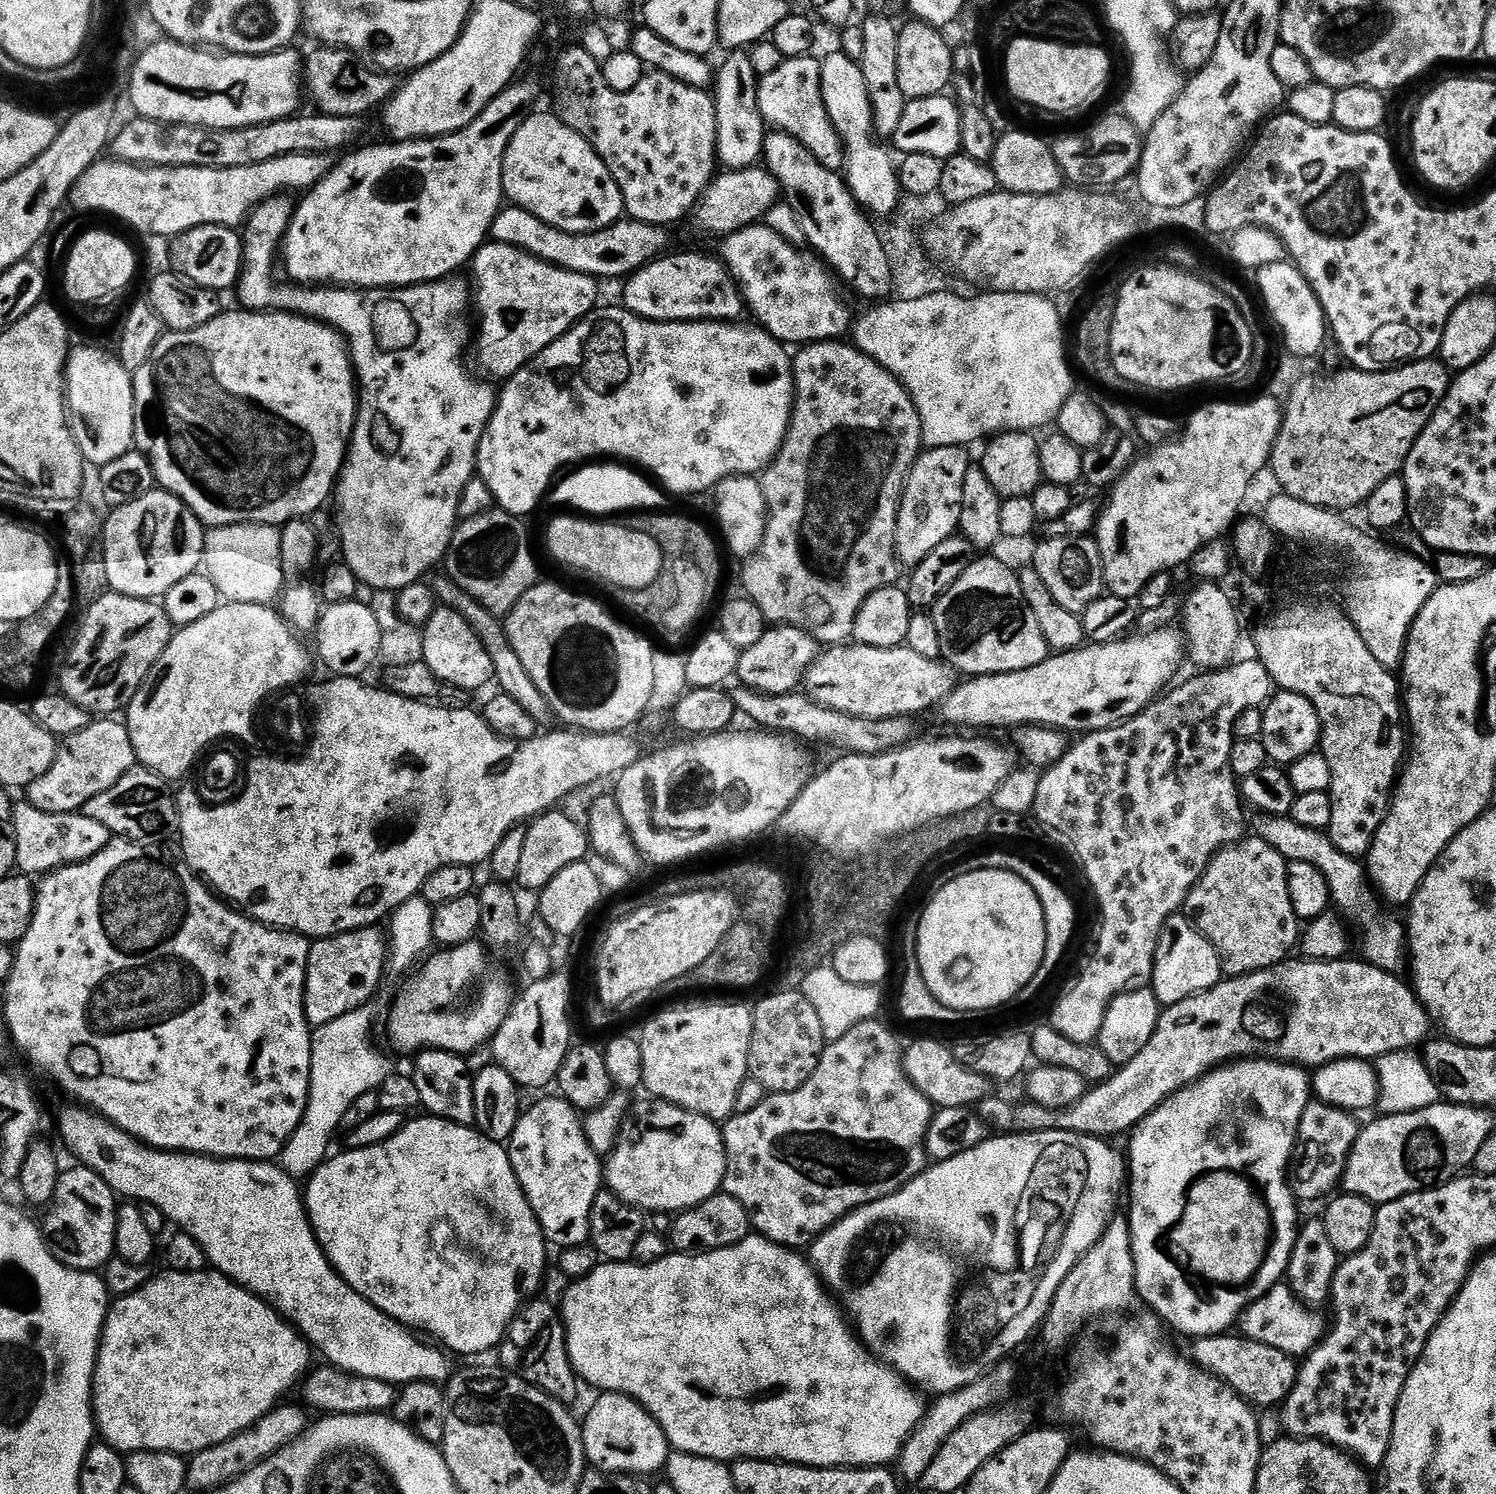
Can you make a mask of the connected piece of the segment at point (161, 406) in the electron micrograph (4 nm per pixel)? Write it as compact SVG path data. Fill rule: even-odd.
M239 310L240 312L221 311L220 315L215 316L210 322L206 322L206 326L202 326L198 330L190 330L189 332L168 332L161 336L156 353L148 359L146 366L142 366L134 373L132 381L132 389L134 390L134 441L135 447L143 452L149 460L152 461L152 468L156 471L157 485L163 491L174 494L179 500L192 511L205 529L225 528L226 526L234 526L235 524L271 524L273 526L283 526L292 520L302 520L312 518L312 515L323 506L328 500L328 495L333 495L334 489L337 487L338 481L342 475L342 469L346 463L346 457L350 447L352 431L356 429L356 414L358 411L358 381L356 378L356 369L352 366L352 358L349 349L346 347L346 341L339 332L330 324L323 323L319 320L310 320L303 316L295 315L291 312L283 310ZM188 480L193 480L198 487L204 492L188 492Z

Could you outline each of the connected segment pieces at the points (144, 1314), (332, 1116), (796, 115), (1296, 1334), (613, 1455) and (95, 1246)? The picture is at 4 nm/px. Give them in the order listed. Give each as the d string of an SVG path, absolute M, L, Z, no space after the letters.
M171 1270L165 1273L165 1276L160 1276L157 1280L149 1279L133 1296L117 1299L114 1306L108 1309L108 1316L104 1319L104 1332L100 1336L100 1356L96 1360L94 1385L96 1426L103 1443L121 1454L172 1452L176 1456L191 1458L197 1452L205 1452L207 1448L217 1448L219 1444L232 1440L249 1428L255 1428L261 1418L270 1415L283 1401L280 1399L283 1398L284 1392L290 1391L296 1383L299 1385L309 1375L313 1367L311 1364L314 1352L308 1341L287 1323L271 1304L267 1304L259 1296L252 1295L227 1276L213 1274L208 1270L198 1274L182 1274Z
M361 1006L355 1012L348 1012L342 1018L315 1029L312 1038L308 1105L303 1121L278 1160L279 1167L289 1177L307 1177L324 1163L329 1155L328 1143L331 1142L336 1127L343 1122L344 1115L367 1092L375 1093L390 1075L383 1054L376 1052L372 1045L372 1016L368 1010Z
M809 54L789 60L784 59L772 74L759 77L756 97L765 125L782 131L787 136L793 136L809 156L813 156L818 163L835 169L840 156L842 157L842 145L840 136L836 132L836 125L830 122L822 98L821 61L815 60L814 57L815 55Z
M1281 1282L1269 1290L1262 1299L1248 1305L1238 1328L1245 1339L1258 1342L1260 1345L1277 1348L1293 1358L1303 1358L1324 1339L1326 1320L1315 1311L1306 1307L1293 1295L1287 1283Z
M608 1392L597 1397L588 1412L588 1417L582 1420L584 1455L587 1463L601 1473L613 1472L616 1476L652 1476L655 1472L663 1473L668 1467L670 1445L666 1434L660 1429L660 1424L630 1396L623 1396L620 1392Z
M83 1166L75 1167L69 1172L61 1171L56 1193L46 1212L48 1221L42 1224L42 1231L58 1262L76 1272L96 1272L113 1259L116 1250L118 1197L97 1172Z

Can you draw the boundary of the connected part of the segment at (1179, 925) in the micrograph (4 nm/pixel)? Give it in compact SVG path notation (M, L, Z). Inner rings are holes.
M1180 914L1173 916L1156 939L1155 956L1152 959L1150 991L1156 995L1157 1002L1169 1008L1186 998L1210 991L1221 979L1220 956L1208 940L1191 919Z

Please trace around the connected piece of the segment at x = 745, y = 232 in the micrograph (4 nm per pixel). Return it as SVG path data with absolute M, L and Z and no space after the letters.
M749 226L733 236L723 237L724 245L718 253L724 267L739 284L747 311L760 319L759 327L785 346L843 337L852 316L829 269L819 259L807 260L802 253L795 252L775 228L760 227Z

